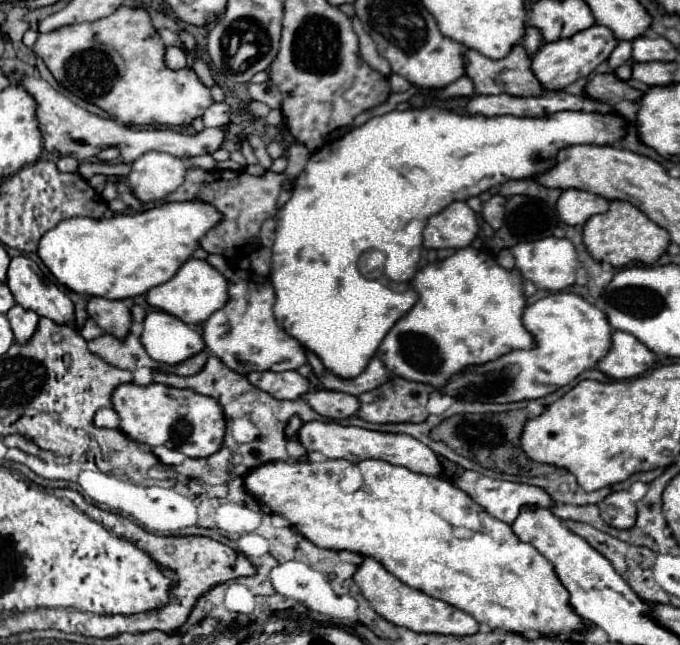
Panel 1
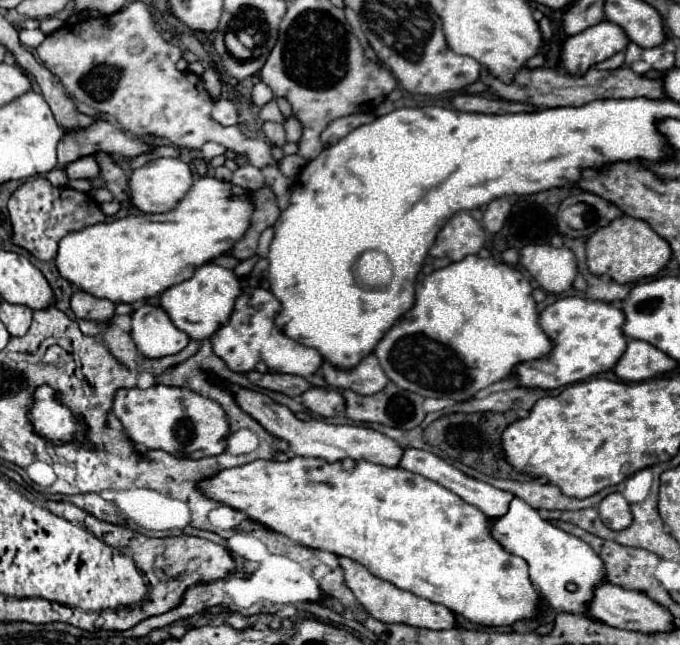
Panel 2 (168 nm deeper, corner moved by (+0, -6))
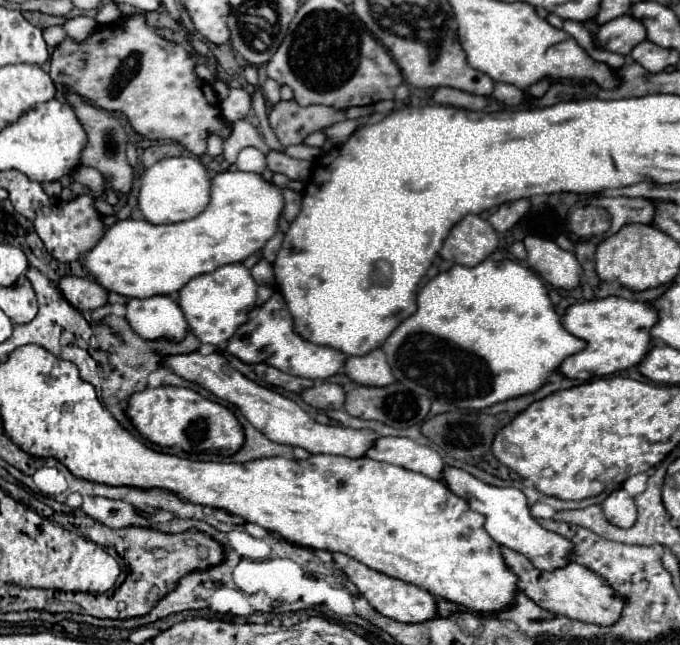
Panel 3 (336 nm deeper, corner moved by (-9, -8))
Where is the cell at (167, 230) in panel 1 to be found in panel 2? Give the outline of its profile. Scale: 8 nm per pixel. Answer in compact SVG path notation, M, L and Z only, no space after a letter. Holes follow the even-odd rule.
M203 176L197 178L193 188L171 212L127 216L67 234L59 242L55 264L65 280L97 298L107 298L115 304L119 302L131 304L135 300L147 300L179 282L189 280L197 268L229 252L229 248L233 248L233 244L241 240L241 236L245 236L245 228L249 228L251 214L253 204L249 204L249 190L235 186L231 182L221 182L213 176Z

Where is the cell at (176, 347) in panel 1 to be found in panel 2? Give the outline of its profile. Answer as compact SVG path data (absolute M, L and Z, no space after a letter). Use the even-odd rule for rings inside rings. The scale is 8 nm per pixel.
M143 304L131 314L131 338L147 358L161 358L181 352L189 336L175 328L161 306Z

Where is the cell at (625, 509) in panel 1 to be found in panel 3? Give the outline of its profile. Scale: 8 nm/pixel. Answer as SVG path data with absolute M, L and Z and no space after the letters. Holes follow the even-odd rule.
M624 488L614 490L602 502L602 510L604 510L608 522L614 524L614 526L618 526L618 528L630 528L630 526L634 526L634 522L638 518L634 498L630 498Z

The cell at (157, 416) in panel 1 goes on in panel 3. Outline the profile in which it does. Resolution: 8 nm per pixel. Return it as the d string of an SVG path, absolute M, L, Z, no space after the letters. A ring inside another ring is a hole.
M158 386L136 392L128 400L126 414L146 440L162 448L178 446L190 454L216 450L230 456L244 444L244 430L236 416L226 406L208 400L190 388Z

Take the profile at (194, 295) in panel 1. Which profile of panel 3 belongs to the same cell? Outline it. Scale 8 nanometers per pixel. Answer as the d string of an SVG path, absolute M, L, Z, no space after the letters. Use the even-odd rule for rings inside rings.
M226 264L210 274L190 280L182 290L178 304L186 316L186 322L200 342L222 346L238 326L248 318L248 312L256 306L256 282L250 270L242 264Z

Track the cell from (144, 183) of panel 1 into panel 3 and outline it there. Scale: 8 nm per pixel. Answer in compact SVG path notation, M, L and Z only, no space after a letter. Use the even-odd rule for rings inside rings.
M190 156L164 158L150 166L140 178L138 206L152 224L174 224L198 216L210 202L210 178L200 160Z

